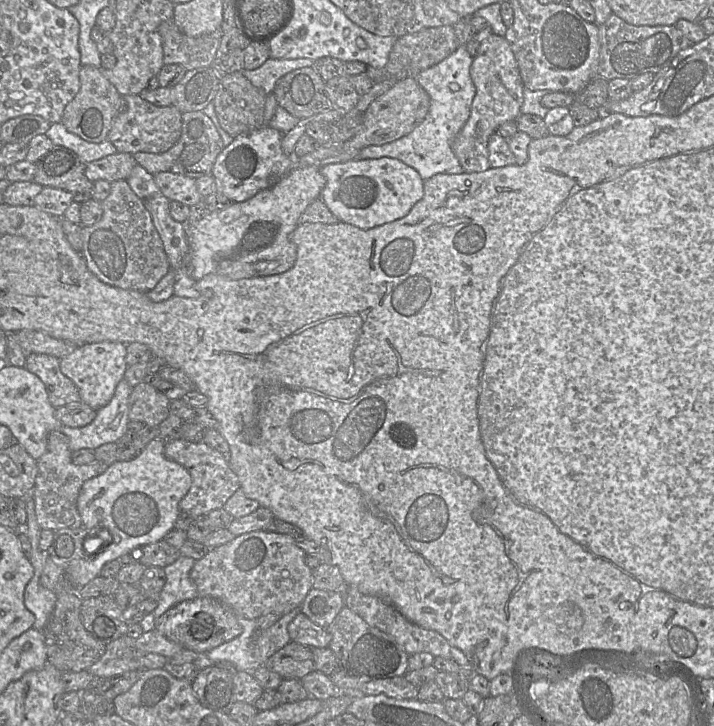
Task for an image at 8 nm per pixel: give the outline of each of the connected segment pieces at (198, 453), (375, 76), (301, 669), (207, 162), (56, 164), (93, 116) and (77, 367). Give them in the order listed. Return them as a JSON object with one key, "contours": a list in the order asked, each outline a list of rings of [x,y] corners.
{"contours":[[[[175,440],[165,444],[165,457],[183,466],[191,476],[192,484],[181,499],[179,509],[182,516],[201,519],[207,513],[223,508],[228,499],[240,488],[237,475],[230,468],[223,455],[207,444]]],[[[453,26],[425,28],[416,33],[399,37],[392,47],[385,67],[381,70],[373,70],[368,67],[366,74],[374,83],[383,79],[401,80],[408,76],[416,76],[419,72],[441,62],[459,46]]],[[[290,641],[270,656],[265,666],[283,679],[301,679],[315,671],[313,648]]],[[[203,111],[182,113],[181,136],[177,143],[161,154],[138,152],[132,155],[150,174],[172,172],[193,179],[212,172],[217,156],[224,149],[223,141],[212,120]]],[[[54,145],[35,162],[36,173],[33,181],[44,186],[68,191],[73,201],[84,202],[93,197],[94,183],[85,175],[87,163],[80,160],[75,152]]],[[[81,65],[79,74],[80,89],[66,105],[61,122],[69,132],[88,142],[100,143],[107,139],[112,122],[122,103],[122,95],[104,76],[102,68]]],[[[121,342],[84,344],[60,358],[60,370],[76,385],[81,401],[98,411],[110,402],[117,385],[124,377],[128,367],[125,361],[126,354],[127,345]]]]}

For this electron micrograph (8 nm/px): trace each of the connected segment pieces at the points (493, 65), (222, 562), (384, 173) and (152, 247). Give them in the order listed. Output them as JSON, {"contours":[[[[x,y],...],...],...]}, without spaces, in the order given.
{"contours":[[[[494,33],[480,42],[470,74],[476,87],[476,95],[470,116],[453,140],[452,149],[464,172],[483,172],[491,167],[488,153],[490,136],[499,125],[506,121],[514,121],[521,114],[524,85],[509,42],[504,36]]],[[[260,530],[237,536],[232,541],[209,550],[202,559],[195,561],[190,578],[196,585],[199,596],[221,602],[237,617],[257,620],[270,613],[282,617],[300,608],[312,589],[312,570],[306,565],[305,558],[306,553],[291,536]]],[[[391,157],[353,159],[322,166],[326,184],[321,200],[341,222],[370,229],[406,216],[424,195],[424,179],[411,166]]],[[[126,180],[111,183],[110,194],[102,201],[102,207],[102,219],[82,228],[81,254],[88,269],[100,281],[110,286],[142,293],[149,292],[170,269],[163,242],[150,212]]]]}

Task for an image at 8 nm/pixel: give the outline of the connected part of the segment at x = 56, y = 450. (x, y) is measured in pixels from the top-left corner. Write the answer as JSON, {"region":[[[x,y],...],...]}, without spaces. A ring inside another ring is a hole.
{"region":[[[60,431],[48,436],[45,453],[37,460],[37,476],[32,490],[37,523],[41,530],[56,531],[82,527],[77,508],[77,500],[84,482],[104,473],[110,465],[94,462],[87,465],[75,465],[68,438]]]}

